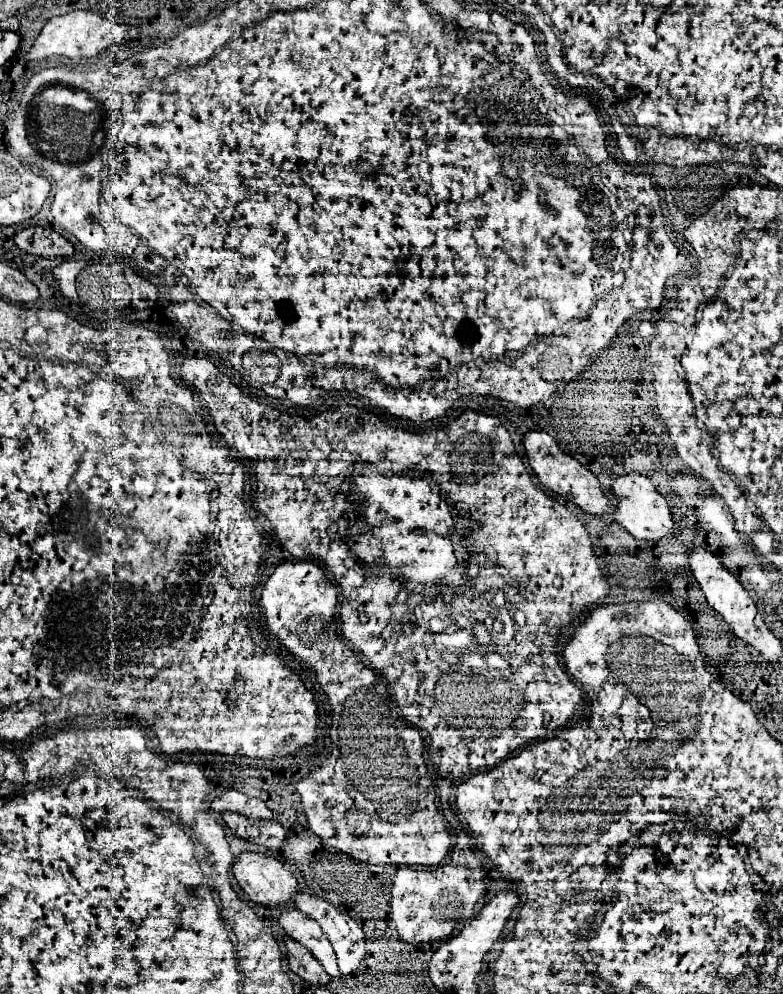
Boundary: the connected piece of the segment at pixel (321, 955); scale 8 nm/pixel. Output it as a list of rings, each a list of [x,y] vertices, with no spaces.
[[[292,908],[292,910],[282,912],[280,924],[290,938],[298,940],[304,948],[308,948],[312,952],[314,958],[318,958],[318,962],[324,966],[324,970],[332,978],[342,976],[338,970],[338,964],[336,964],[336,954],[334,954],[328,938],[324,938],[324,932],[320,930],[318,922],[312,922],[308,916],[304,916],[296,908]]]

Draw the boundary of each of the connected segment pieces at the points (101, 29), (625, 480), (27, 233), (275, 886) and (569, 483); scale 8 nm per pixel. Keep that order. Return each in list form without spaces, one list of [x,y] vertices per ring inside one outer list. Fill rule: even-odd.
[[[76,10],[66,16],[50,18],[46,26],[42,28],[40,36],[36,38],[34,46],[26,54],[26,60],[42,60],[48,56],[68,56],[68,58],[90,58],[86,54],[98,54],[104,48],[130,40],[130,38],[140,38],[140,30],[136,26],[124,26],[124,24],[114,24],[102,16],[98,16],[92,10]]]
[[[638,472],[620,476],[620,478],[616,478],[612,482],[612,492],[616,492],[616,496],[620,498],[620,506],[616,508],[614,518],[634,538],[658,542],[658,540],[662,540],[662,538],[666,538],[668,534],[674,532],[674,518],[672,518],[672,512],[670,512],[670,508],[666,504],[666,498],[656,492],[656,488],[654,488],[654,484],[650,482],[648,476],[638,474]]]
[[[30,226],[24,228],[14,236],[14,242],[18,244],[20,250],[36,256],[72,256],[74,248],[72,244],[62,238],[58,232],[50,228],[40,228],[40,226]]]
[[[242,852],[238,858],[240,860],[234,862],[234,876],[240,888],[248,894],[252,902],[262,904],[262,906],[272,906],[272,908],[292,904],[292,898],[300,892],[300,886],[294,874],[278,858],[272,858],[260,852]]]
[[[528,432],[524,436],[524,450],[526,450],[528,462],[530,462],[532,470],[534,470],[534,474],[540,478],[540,482],[548,490],[552,490],[552,492],[556,492],[556,494],[572,500],[584,512],[590,512],[594,516],[602,516],[606,512],[612,512],[614,506],[612,506],[610,498],[602,492],[598,476],[592,474],[590,470],[586,470],[584,466],[580,466],[580,462],[576,462],[572,456],[564,454],[560,450],[558,442],[550,434],[546,434],[546,432]]]

